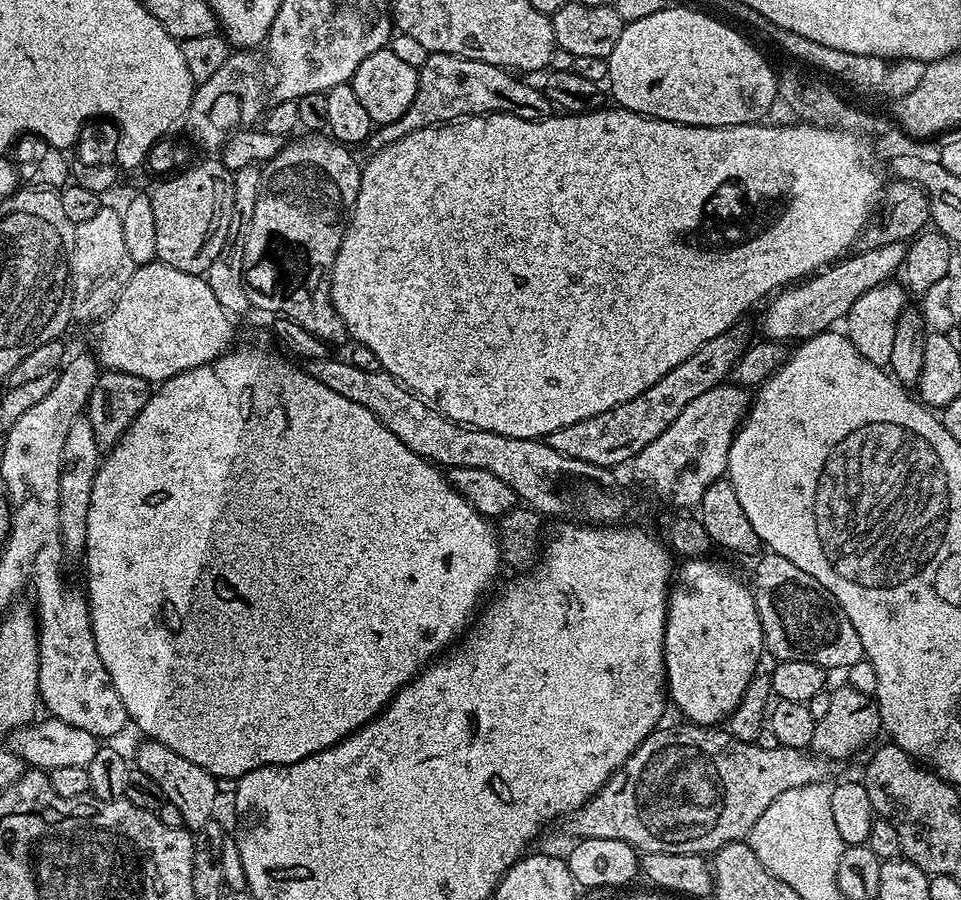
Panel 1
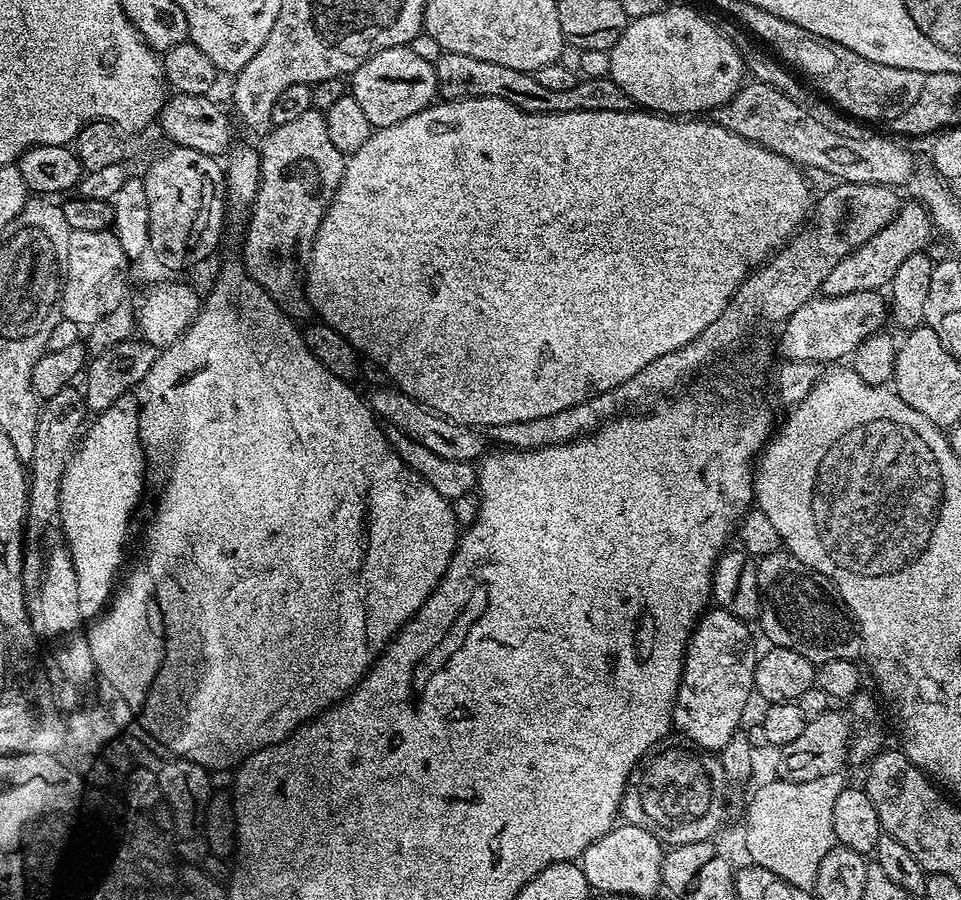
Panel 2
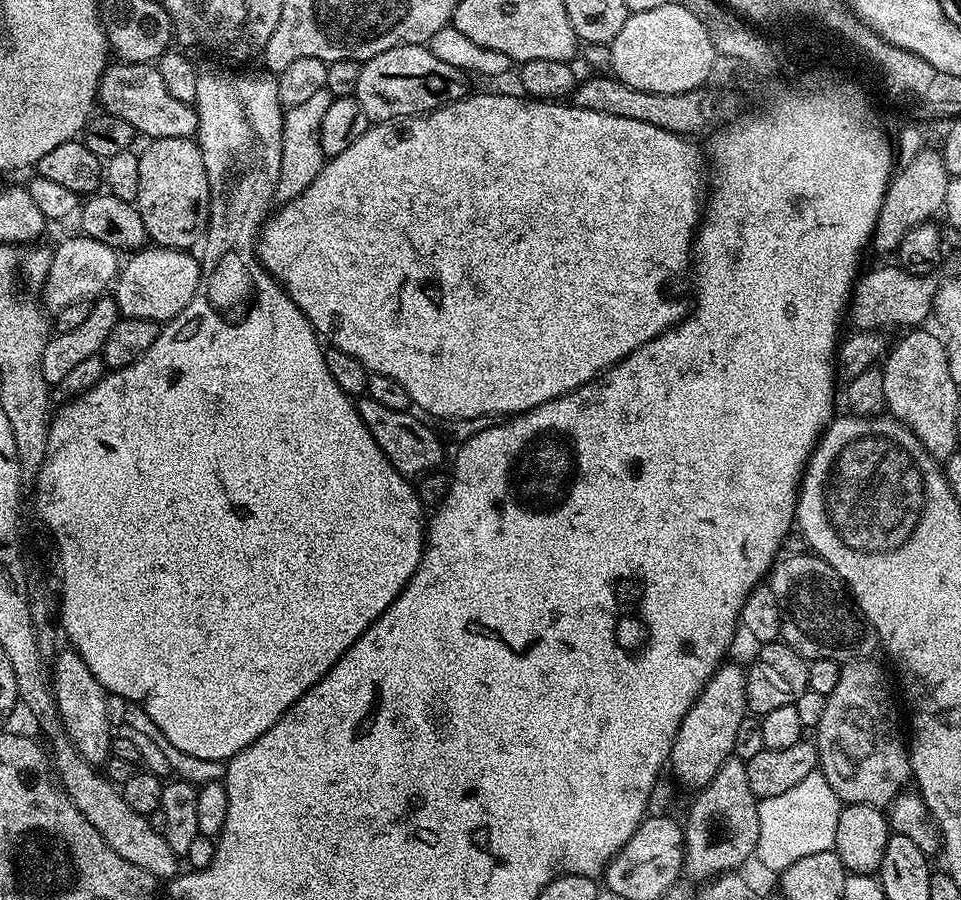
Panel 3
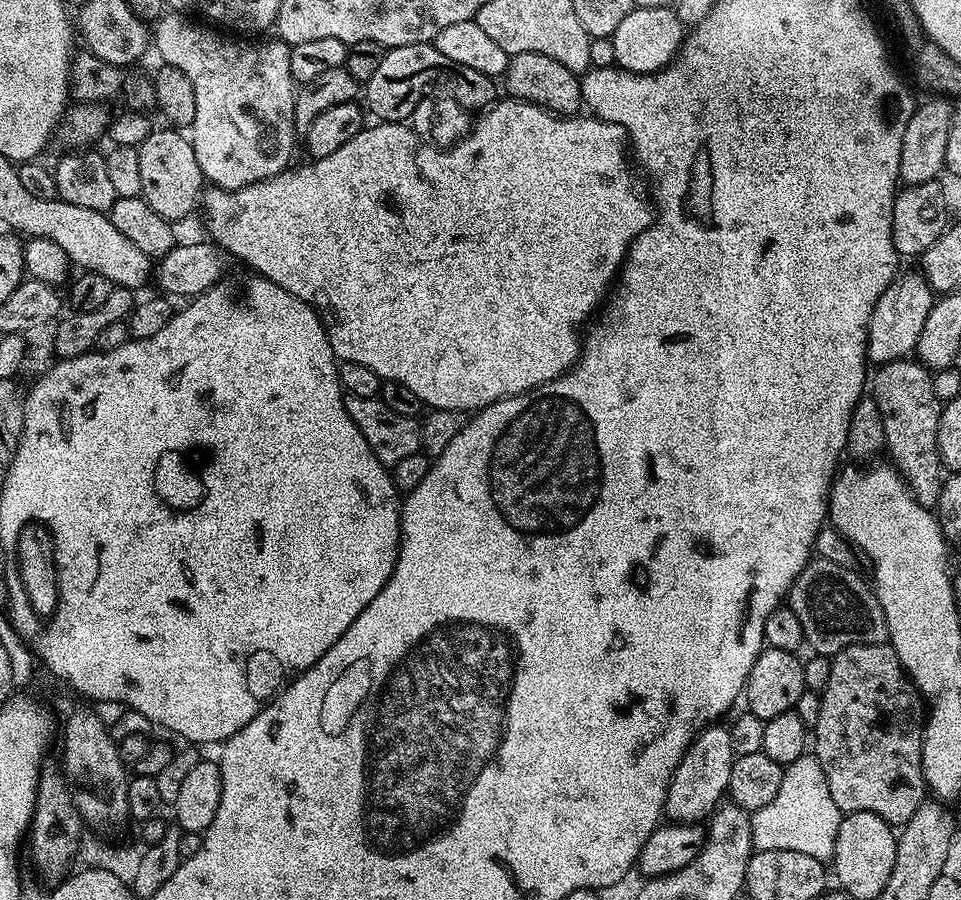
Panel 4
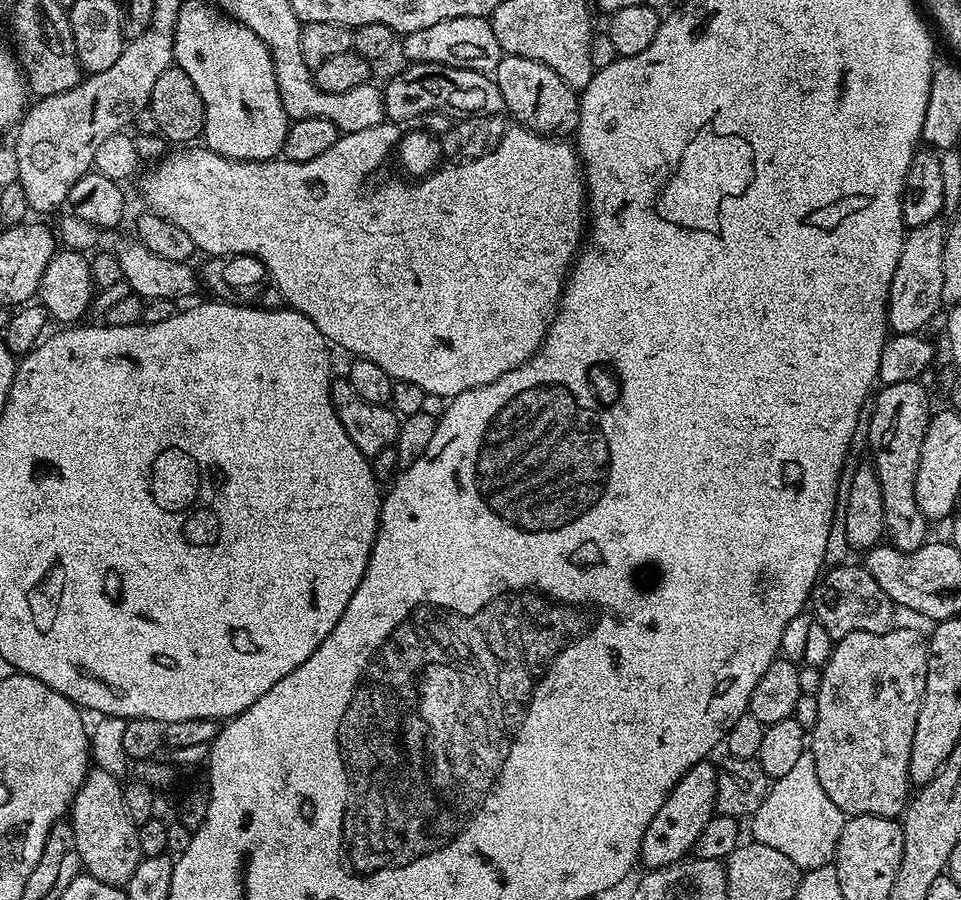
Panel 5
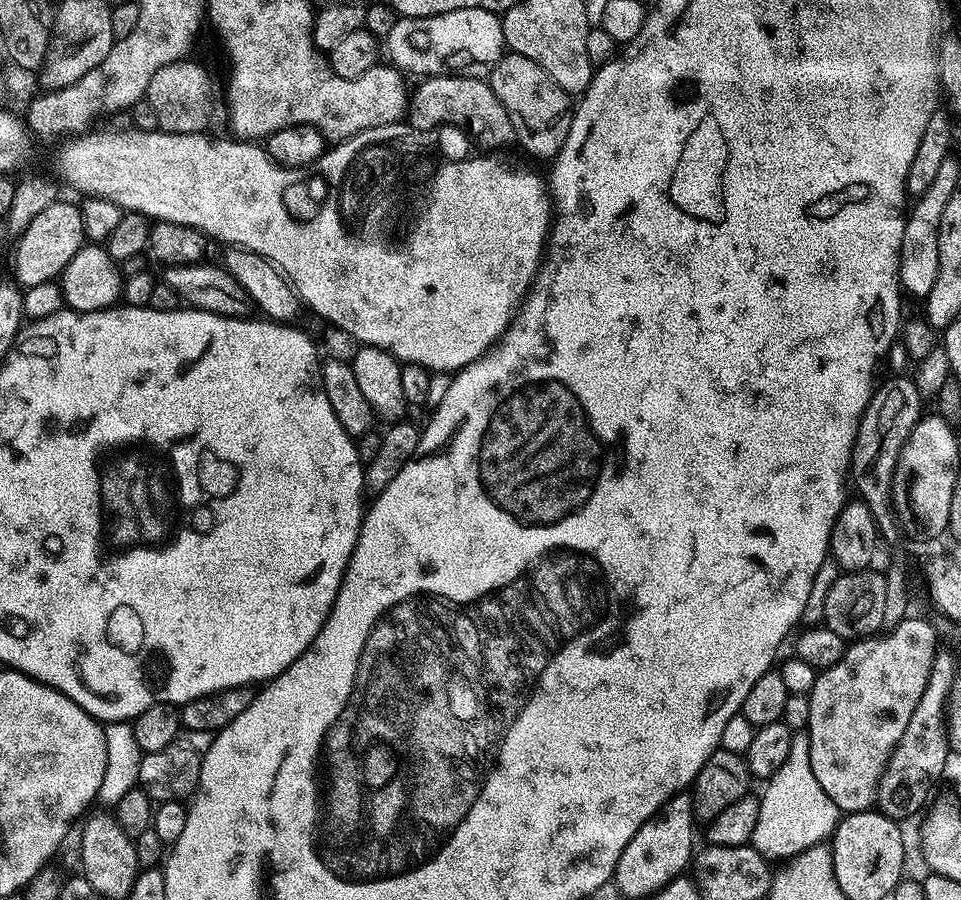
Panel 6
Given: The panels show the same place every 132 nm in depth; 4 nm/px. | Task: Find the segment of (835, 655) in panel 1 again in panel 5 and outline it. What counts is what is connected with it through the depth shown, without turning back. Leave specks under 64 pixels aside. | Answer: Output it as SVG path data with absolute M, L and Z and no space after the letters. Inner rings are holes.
M847 562L829 567L816 581L810 593L810 611L826 626L826 630L839 638L852 631L869 631L870 634L884 635L897 623L897 605L878 586L878 582L859 563Z

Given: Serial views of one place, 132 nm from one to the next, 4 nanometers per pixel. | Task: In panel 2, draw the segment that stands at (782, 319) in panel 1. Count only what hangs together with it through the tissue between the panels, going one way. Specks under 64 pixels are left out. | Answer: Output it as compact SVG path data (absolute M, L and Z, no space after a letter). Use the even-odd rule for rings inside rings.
M903 203L890 223L830 270L830 274L823 280L823 295L840 297L842 294L860 293L862 290L879 291L883 289L882 286L887 287L891 283L894 272L911 254L925 251L929 247L927 244L930 236L934 234L933 224L922 204L911 203Z

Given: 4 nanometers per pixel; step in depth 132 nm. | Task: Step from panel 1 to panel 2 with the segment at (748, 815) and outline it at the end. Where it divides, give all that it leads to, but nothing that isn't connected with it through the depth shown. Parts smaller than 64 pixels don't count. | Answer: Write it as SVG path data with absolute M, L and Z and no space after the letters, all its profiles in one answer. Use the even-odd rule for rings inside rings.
M679 734L659 740L634 767L622 794L619 819L650 830L665 846L712 840L724 820L726 777L719 755L689 744Z

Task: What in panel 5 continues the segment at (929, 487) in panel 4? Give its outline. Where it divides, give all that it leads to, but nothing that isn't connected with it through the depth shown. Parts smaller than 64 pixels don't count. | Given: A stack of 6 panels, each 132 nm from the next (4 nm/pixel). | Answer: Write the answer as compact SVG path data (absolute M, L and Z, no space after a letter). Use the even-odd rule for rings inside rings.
M915 380L883 385L875 393L876 405L870 421L867 451L872 454L870 463L878 474L882 486L884 530L887 543L905 554L918 550L929 539L930 522L918 510L918 498L914 498L914 482L918 474L918 458L922 438L930 419L928 396L922 383Z

